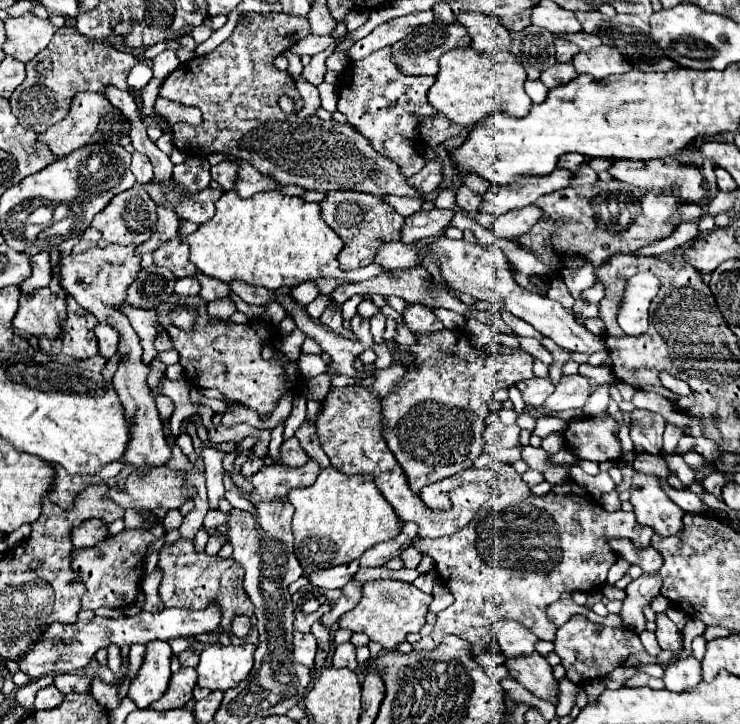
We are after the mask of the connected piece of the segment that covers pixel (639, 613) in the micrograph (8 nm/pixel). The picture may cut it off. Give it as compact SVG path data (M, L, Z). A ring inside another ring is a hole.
M643 575L639 579L635 579L627 589L627 597L623 601L623 611L621 611L621 619L623 625L635 633L641 633L645 629L645 615L643 609L647 605L651 605L651 599L655 595L659 595L661 589L661 577L659 575Z

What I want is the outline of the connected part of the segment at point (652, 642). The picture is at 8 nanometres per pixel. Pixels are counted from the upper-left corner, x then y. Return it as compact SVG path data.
M643 631L641 635L641 643L643 643L643 647L645 647L645 651L651 655L651 657L655 657L655 655L659 655L659 651L661 651L661 647L659 647L659 643L657 643L657 639L655 639L655 635L651 633L651 631Z

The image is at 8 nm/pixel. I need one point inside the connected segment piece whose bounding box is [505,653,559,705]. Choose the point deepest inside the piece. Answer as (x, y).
(533, 672)

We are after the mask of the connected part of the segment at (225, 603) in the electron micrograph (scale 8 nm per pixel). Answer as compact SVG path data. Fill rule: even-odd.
M179 539L173 545L163 545L159 555L159 565L163 571L163 579L159 585L159 597L165 603L165 607L185 607L185 609L205 609L211 601L217 601L223 611L221 627L225 633L229 633L233 645L251 643L257 645L257 627L253 619L253 603L249 601L245 589L243 589L243 567L235 565L233 559L219 559L209 557L207 553L195 553L193 543L187 539ZM245 615L251 619L251 629L245 637L235 637L231 633L231 623L235 617Z

